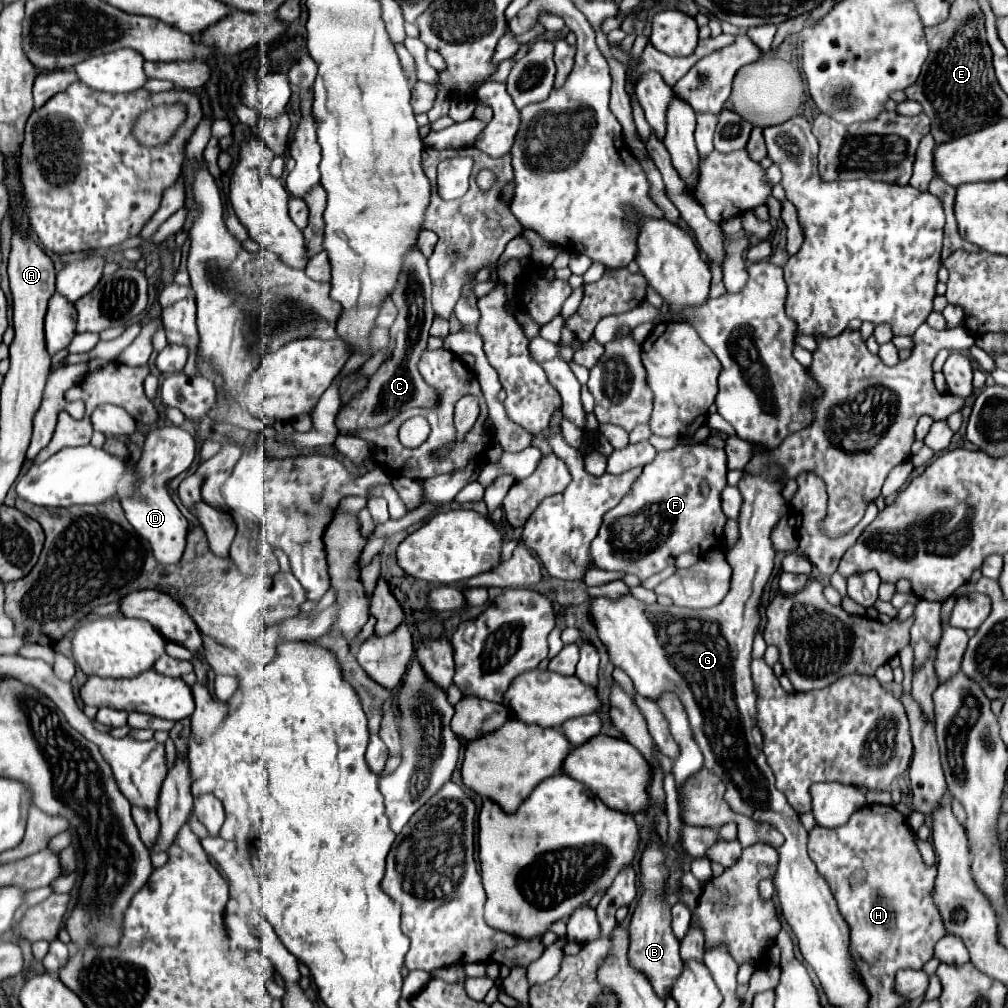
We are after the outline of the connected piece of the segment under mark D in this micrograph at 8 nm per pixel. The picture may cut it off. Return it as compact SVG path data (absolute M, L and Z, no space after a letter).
M165 426L165 430L149 430L143 444L141 460L137 462L137 490L131 498L121 502L127 522L151 544L151 550L157 562L179 562L185 550L185 536L187 536L187 520L171 500L167 492L167 484L177 474L185 472L197 454L195 438L177 426Z

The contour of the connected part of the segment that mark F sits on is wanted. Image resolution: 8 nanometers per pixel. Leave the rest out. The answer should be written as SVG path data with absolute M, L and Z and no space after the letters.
M695 444L695 446L675 446L665 452L657 452L655 460L649 462L641 476L635 480L635 486L629 490L627 498L623 498L615 508L611 508L603 516L601 530L597 538L591 542L591 560L601 570L627 572L635 574L641 582L659 574L669 564L675 564L675 558L681 552L707 554L715 546L721 546L727 516L721 510L719 494L723 486L727 486L727 456L723 450Z

